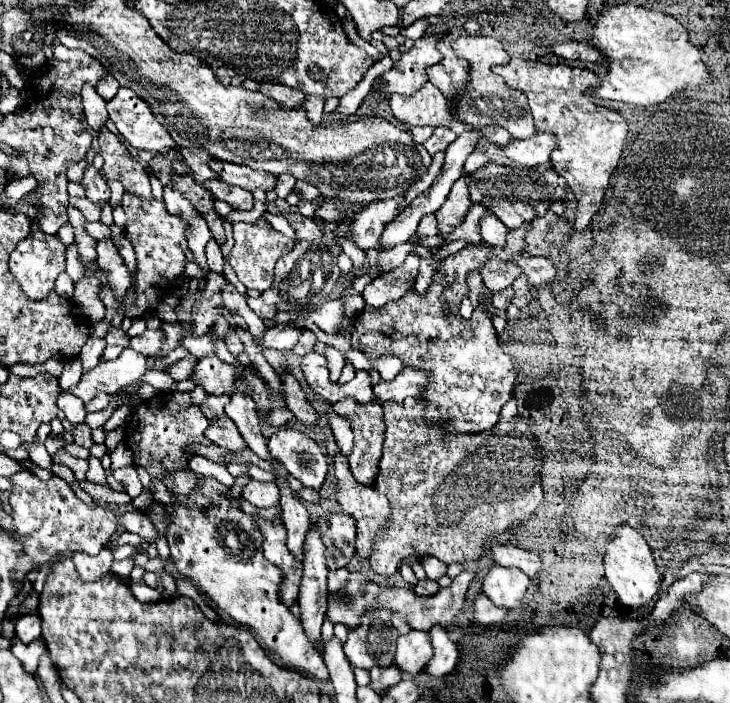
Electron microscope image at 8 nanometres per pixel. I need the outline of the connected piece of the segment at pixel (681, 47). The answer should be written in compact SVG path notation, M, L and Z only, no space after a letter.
M632 3L616 5L616 7L602 11L602 17L598 19L596 27L590 31L588 41L608 57L610 73L594 89L594 95L600 99L612 99L612 101L624 101L624 103L637 107L648 107L666 101L668 97L680 93L686 87L700 89L704 85L714 83L708 67L702 61L700 49L696 45L692 45L692 41L688 39L686 27L672 15L664 15L658 11L644 9L644 7L636 7Z

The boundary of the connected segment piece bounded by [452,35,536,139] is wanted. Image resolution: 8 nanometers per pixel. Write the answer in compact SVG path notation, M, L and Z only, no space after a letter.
M462 35L452 43L452 49L458 57L466 57L470 63L470 85L468 89L458 97L456 103L456 117L462 123L474 125L474 127L486 127L486 125L500 125L510 131L514 139L528 139L536 133L534 119L528 107L528 97L522 95L522 91L516 91L500 79L492 71L494 65L510 63L510 55L504 51L502 41L496 37L482 37L482 35Z

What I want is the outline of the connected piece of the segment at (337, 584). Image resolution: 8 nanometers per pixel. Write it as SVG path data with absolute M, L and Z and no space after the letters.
M346 567L335 570L335 572L330 571L327 577L329 591L336 592L342 589L347 583L349 574Z

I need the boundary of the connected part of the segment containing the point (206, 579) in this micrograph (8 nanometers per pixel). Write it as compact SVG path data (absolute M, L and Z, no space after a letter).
M202 477L198 483L198 489L190 491L188 495L178 495L178 501L172 507L166 507L172 519L166 539L170 545L170 559L174 559L172 563L176 571L182 573L186 579L190 579L200 589L200 593L208 595L208 599L214 601L214 605L220 611L224 611L230 619L250 629L260 641L264 641L264 647L268 649L276 665L282 667L282 663L286 663L286 667L300 671L300 675L306 675L318 681L328 681L328 669L320 651L316 651L308 635L304 635L304 629L300 627L300 619L292 615L284 603L280 603L278 591L282 583L282 571L264 559L260 531L254 527L252 517L244 515L238 509L236 499L224 497L226 489L228 487L220 485L214 477Z

